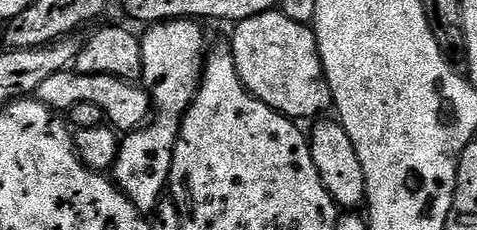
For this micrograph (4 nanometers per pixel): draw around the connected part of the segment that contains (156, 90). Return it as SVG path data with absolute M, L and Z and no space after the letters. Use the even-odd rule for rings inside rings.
M179 18L155 23L141 37L142 42L142 74L141 83L146 93L150 95L152 105L152 122L136 132L127 132L121 137L118 146L118 157L112 169L112 179L124 195L136 206L136 210L143 214L153 213L162 203L168 192L170 171L172 170L172 154L179 140L178 131L182 129L182 117L194 103L194 95L198 92L198 85L202 83L202 70L206 67L208 47L206 48L206 32L203 25L194 18Z

